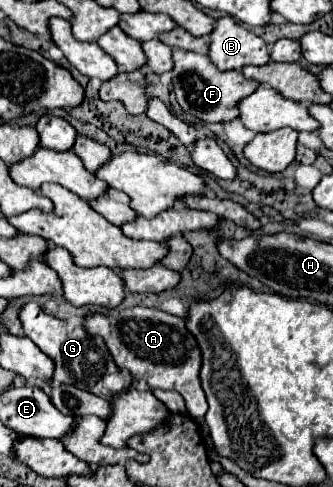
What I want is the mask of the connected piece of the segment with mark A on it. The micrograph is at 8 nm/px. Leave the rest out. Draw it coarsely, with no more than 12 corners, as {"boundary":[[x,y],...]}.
{"boundary":[[158,308],[92,314],[120,370],[208,410],[202,352],[186,320]]}

